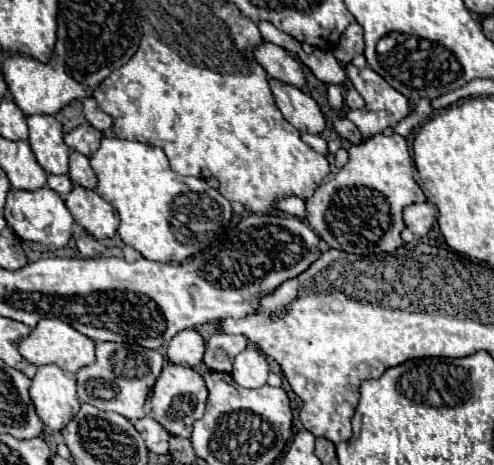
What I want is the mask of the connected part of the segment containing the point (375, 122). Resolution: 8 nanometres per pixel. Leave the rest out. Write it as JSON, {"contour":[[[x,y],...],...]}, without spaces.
{"contour":[[[347,64],[347,76],[353,82],[355,90],[365,98],[365,108],[363,110],[349,110],[347,118],[359,128],[363,138],[371,138],[373,132],[383,132],[389,126],[395,126],[399,120],[403,120],[405,116],[411,114],[411,100],[407,96],[403,96],[401,92],[397,92],[395,88],[391,88],[377,72],[373,72],[371,68],[355,68],[353,64]]]}

